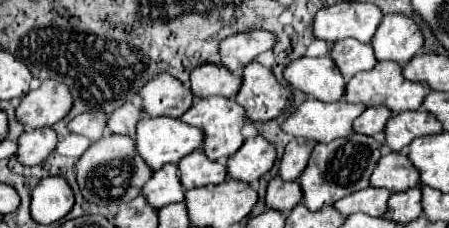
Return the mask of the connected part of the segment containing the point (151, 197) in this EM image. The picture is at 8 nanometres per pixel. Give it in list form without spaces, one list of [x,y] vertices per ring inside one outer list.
[[[170,163],[170,165],[164,165],[162,169],[154,171],[150,181],[144,185],[142,195],[156,209],[182,201],[184,189],[182,189],[182,183],[178,181],[178,165]]]

